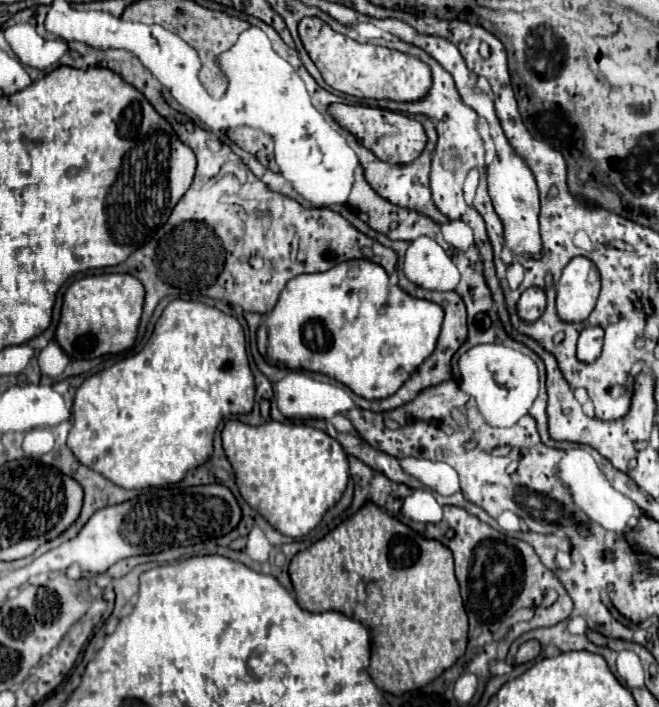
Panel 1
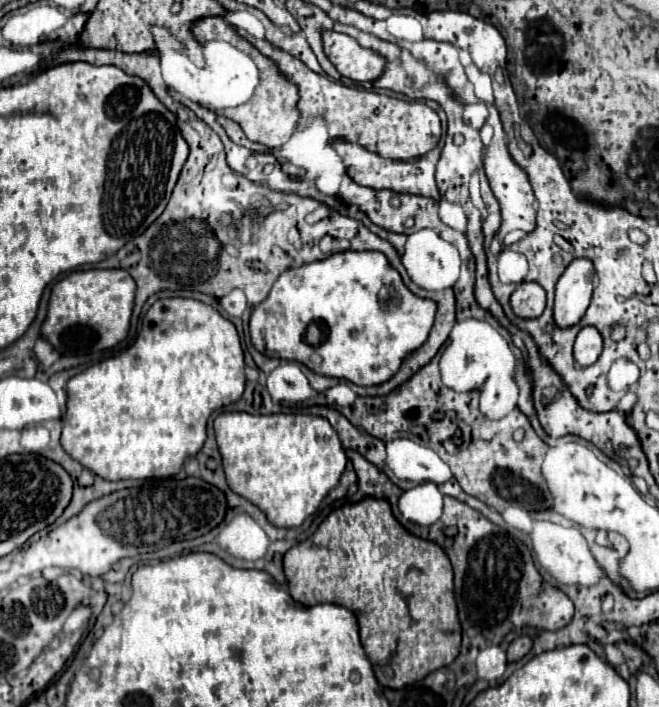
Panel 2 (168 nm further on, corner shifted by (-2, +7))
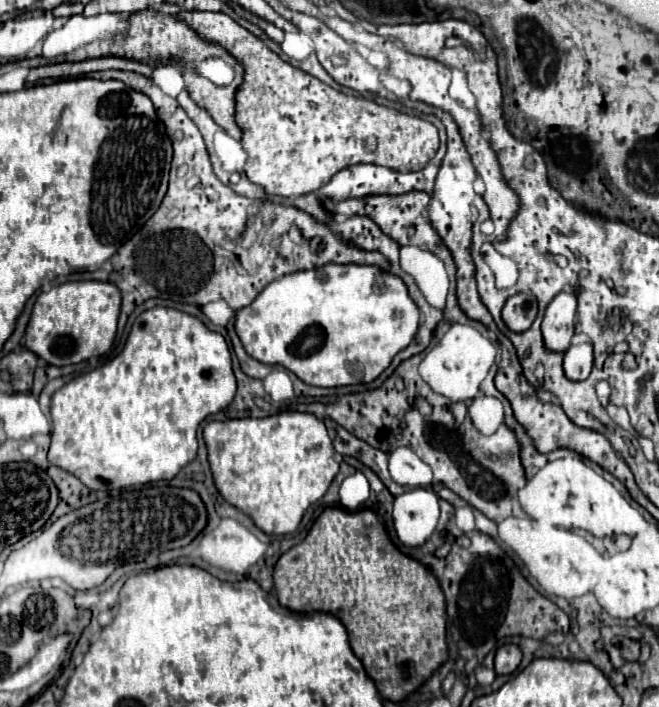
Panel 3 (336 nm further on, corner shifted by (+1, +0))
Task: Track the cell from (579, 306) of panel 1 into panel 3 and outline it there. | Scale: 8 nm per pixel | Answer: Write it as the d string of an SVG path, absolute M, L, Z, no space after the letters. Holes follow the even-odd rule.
M559 292L545 310L545 318L541 324L545 346L553 352L565 352L575 334L575 318L577 318L577 294L575 292Z

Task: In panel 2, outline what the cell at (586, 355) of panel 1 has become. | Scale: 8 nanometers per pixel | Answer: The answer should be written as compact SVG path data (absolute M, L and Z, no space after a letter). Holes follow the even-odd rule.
M582 327L574 341L574 359L582 367L590 367L602 353L602 337L596 327Z

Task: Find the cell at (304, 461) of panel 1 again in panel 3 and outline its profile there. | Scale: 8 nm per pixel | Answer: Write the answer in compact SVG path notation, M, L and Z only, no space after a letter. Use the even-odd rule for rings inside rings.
M303 412L267 418L209 422L203 430L215 486L235 508L249 514L265 534L291 534L311 504L325 496L339 472L325 424Z

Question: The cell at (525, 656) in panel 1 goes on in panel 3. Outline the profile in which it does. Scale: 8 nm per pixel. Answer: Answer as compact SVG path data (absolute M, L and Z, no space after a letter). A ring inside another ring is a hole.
M505 644L495 654L495 672L497 674L511 674L517 670L521 662L521 650L517 644Z

